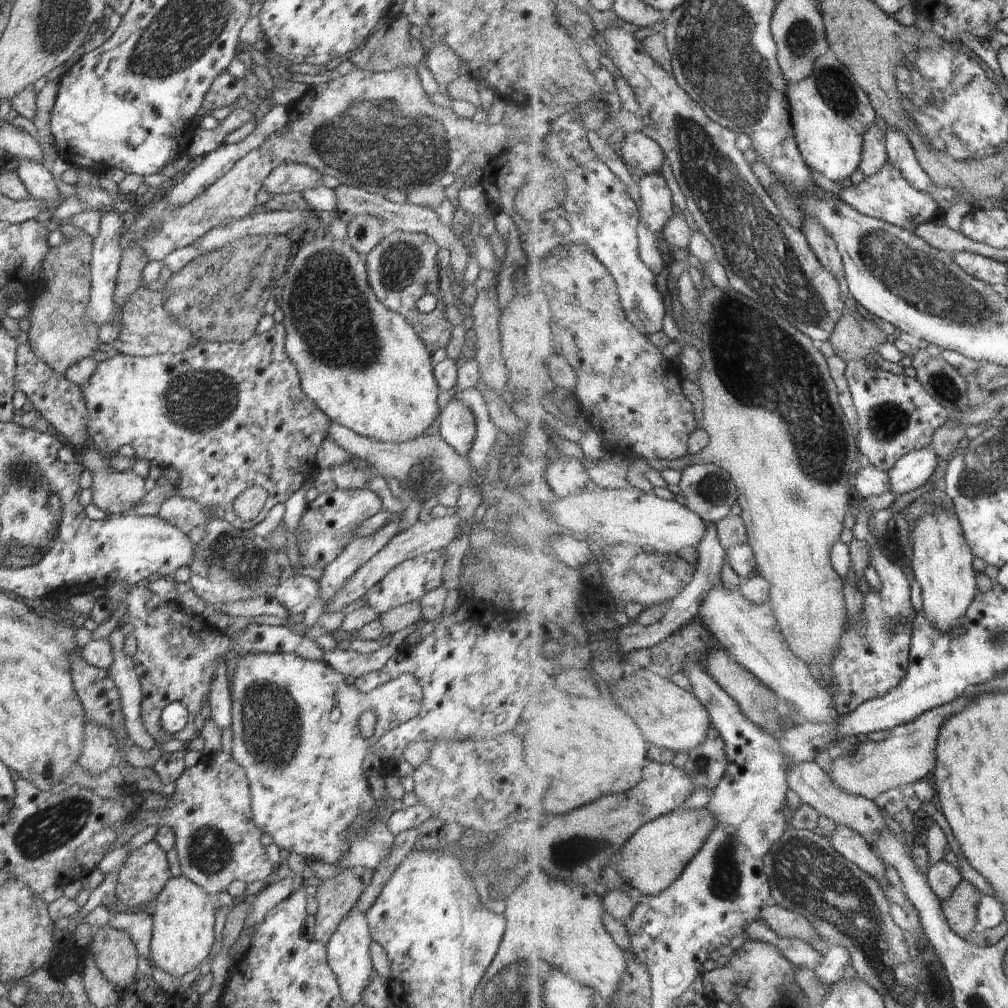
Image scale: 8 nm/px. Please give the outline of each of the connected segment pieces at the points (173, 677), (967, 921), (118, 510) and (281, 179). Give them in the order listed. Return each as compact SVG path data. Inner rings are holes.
M118 582L118 584L104 586L106 598L111 599L116 605L126 604L128 622L132 624L132 636L136 638L137 644L136 654L132 657L142 691L140 718L142 718L146 732L154 738L158 745L170 742L170 740L182 740L188 744L193 737L198 736L198 731L193 723L194 716L198 716L202 710L201 706L208 702L208 690L210 690L210 682L214 676L214 668L230 652L230 638L232 636L228 636L225 632L209 625L200 614L185 614L182 607L176 602L165 602L161 597L148 590L145 583L130 586L130 584ZM172 702L182 702L192 718L180 732L174 734L170 734L162 728L161 720L162 711Z
M964 879L950 900L943 901L951 927L964 938L976 928L979 922L979 906L984 898L979 888Z
M89 447L75 450L77 460L84 470L92 474L92 503L105 512L108 518L121 517L130 511L144 496L146 478L137 475L132 469L116 472L106 466L106 460Z
M281 164L274 168L264 180L262 190L272 195L302 192L322 185L322 175L318 170L303 164Z

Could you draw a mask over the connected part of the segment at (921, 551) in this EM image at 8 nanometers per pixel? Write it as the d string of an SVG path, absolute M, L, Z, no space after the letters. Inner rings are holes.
M939 508L935 512L926 514L918 526L913 529L915 559L912 568L917 581L923 589L924 611L928 618L944 633L950 633L954 628L962 625L962 620L967 617L972 603L979 595L977 572L974 571L975 553L967 539L962 521L957 512Z

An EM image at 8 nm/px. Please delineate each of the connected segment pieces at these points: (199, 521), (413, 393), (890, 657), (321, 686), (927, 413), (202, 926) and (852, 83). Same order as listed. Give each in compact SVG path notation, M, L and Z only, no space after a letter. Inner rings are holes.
M173 495L168 497L164 504L160 507L158 518L166 520L168 524L176 526L185 535L190 534L190 531L196 526L205 526L212 512L202 508L200 504L190 500L190 498L182 498L182 496Z
M314 232L308 236L312 236L310 242L306 242L304 246L300 246L300 250L296 252L290 268L287 268L288 280L286 285L282 287L282 296L280 296L279 309L283 311L284 318L281 322L286 331L286 342L284 352L286 356L292 360L292 364L298 370L300 376L300 386L304 394L314 402L314 404L329 418L330 421L349 428L352 432L363 437L375 439L376 441L392 444L400 444L420 435L424 435L426 429L434 420L439 418L440 410L443 407L438 401L438 394L442 391L436 382L433 373L431 354L427 351L422 339L416 334L416 331L408 321L397 312L394 312L384 306L374 292L368 282L367 268L364 262L360 260L358 252L354 250L347 241L340 241L329 236L327 233L320 234Z
M868 589L864 614L856 622L848 618L848 627L844 630L840 650L831 665L832 676L824 679L824 676L817 675L820 684L834 696L834 706L842 716L854 712L861 704L888 696L903 682L911 666L913 633L898 631L894 638L892 626L899 622L899 617L890 616L884 610L884 596L881 591L882 589ZM879 646L880 656L876 650Z
M248 652L248 654L238 653L236 665L232 685L230 686L232 699L231 730L233 732L233 746L230 753L236 764L244 769L249 784L253 823L262 833L271 836L274 844L277 844L281 849L288 850L289 854L300 854L300 856L312 858L312 860L324 862L324 864L338 864L340 858L348 852L348 842L346 842L346 834L344 834L348 830L348 826L360 814L381 810L383 806L372 797L372 792L367 781L368 776L362 768L362 762L364 762L364 758L366 758L366 754L371 750L371 747L380 740L383 734L386 734L392 728L396 728L396 725L408 722L419 716L423 702L423 692L420 682L414 676L410 676L410 674L397 675L372 690L372 692L364 694L356 690L354 685L346 684L346 677L340 674L340 672L336 672L326 662L311 661L301 656L290 654L290 652L274 652L274 654L270 654L270 652L256 652L256 654L254 652ZM366 710L374 710L377 716L377 726L374 734L368 738L364 738L360 734L360 728L358 728L358 718Z
M868 357L849 363L846 376L859 414L859 448L873 466L884 472L889 473L910 452L932 447L939 428L952 422L951 412L917 377L883 370Z
M182 874L172 876L155 899L156 906L150 912L153 932L149 955L154 966L168 972L172 978L180 978L208 959L215 941L214 911L218 905L213 896Z
M834 50L818 60L810 78L789 85L794 128L807 163L834 182L850 178L860 169L866 134L876 122L877 110L871 96Z

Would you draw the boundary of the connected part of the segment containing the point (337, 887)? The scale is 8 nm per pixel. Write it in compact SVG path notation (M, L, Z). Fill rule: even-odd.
M351 867L343 868L335 877L323 880L318 885L314 903L316 941L327 944L348 912L356 906L362 892L362 880Z

